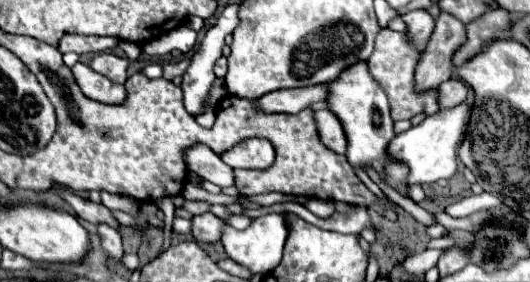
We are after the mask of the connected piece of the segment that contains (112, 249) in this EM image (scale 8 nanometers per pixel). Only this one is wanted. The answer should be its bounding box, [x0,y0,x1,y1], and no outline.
[98,225,124,261]

